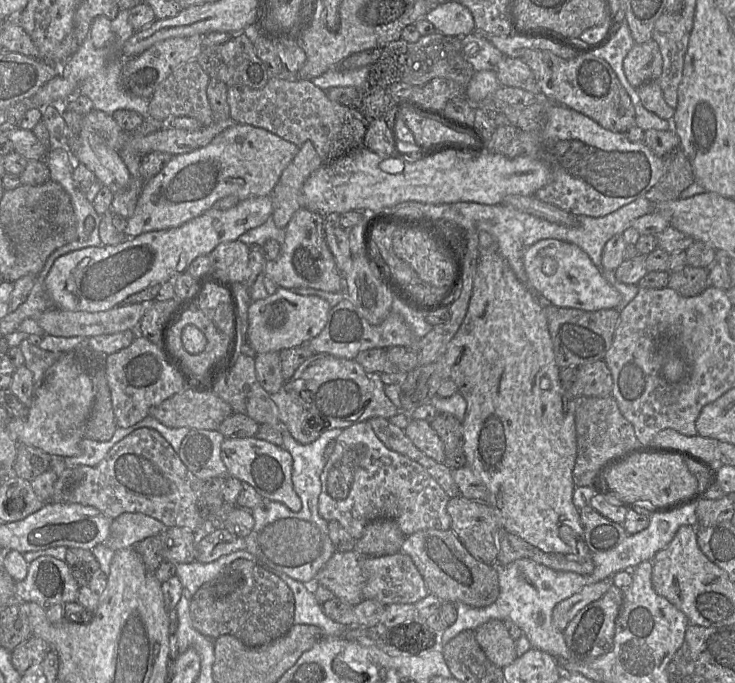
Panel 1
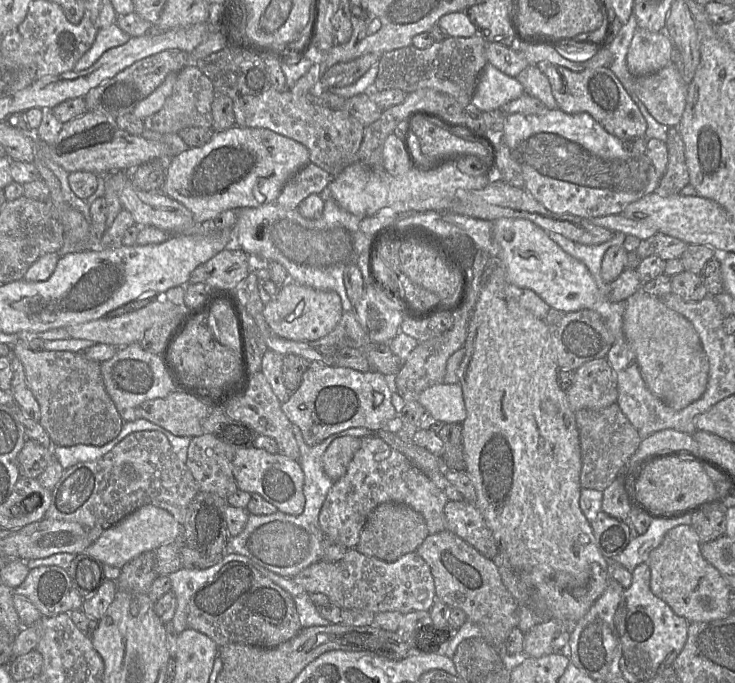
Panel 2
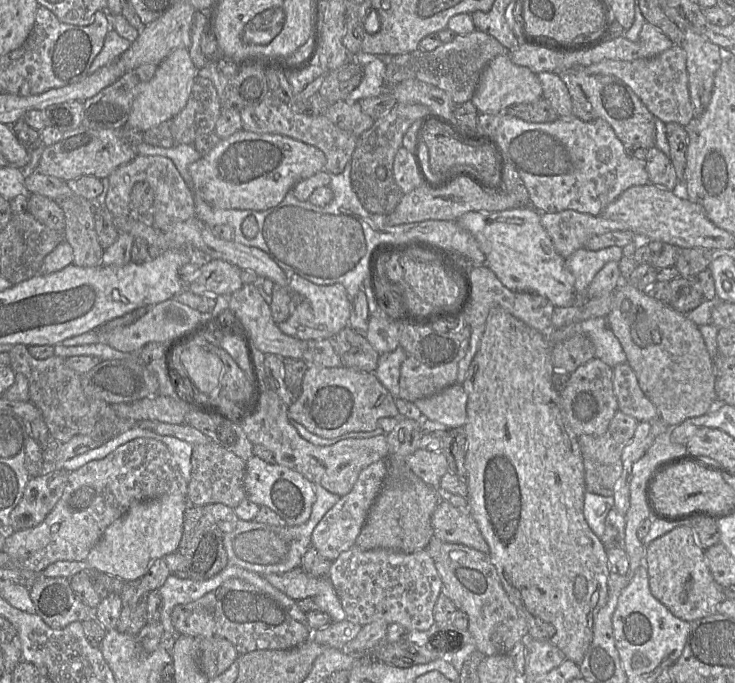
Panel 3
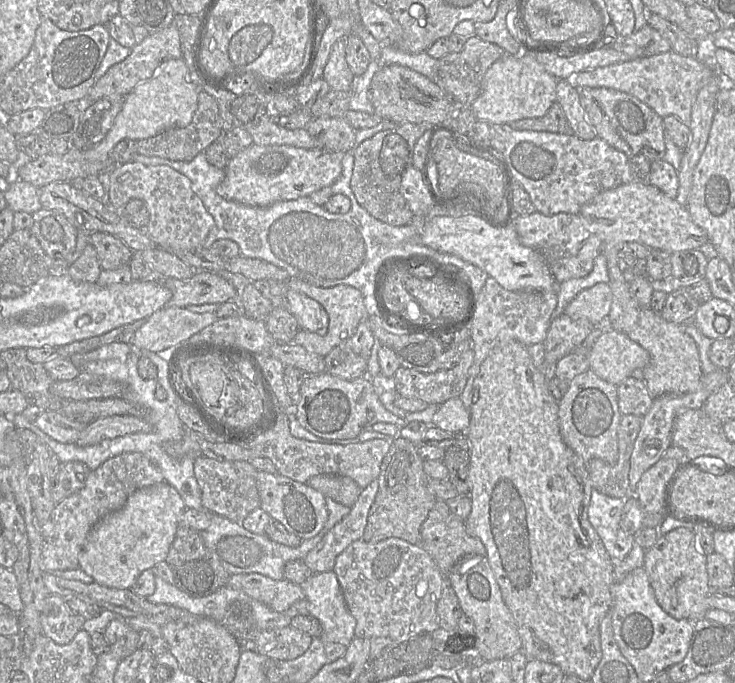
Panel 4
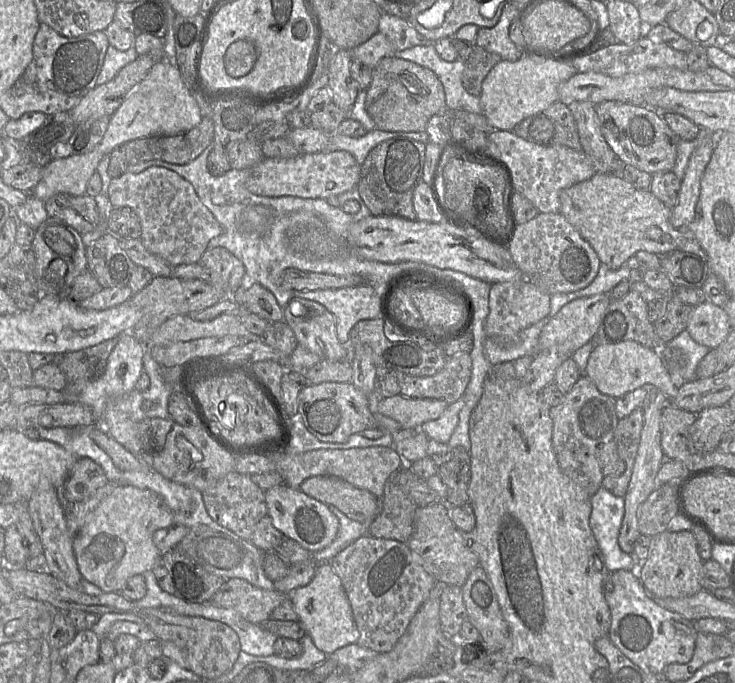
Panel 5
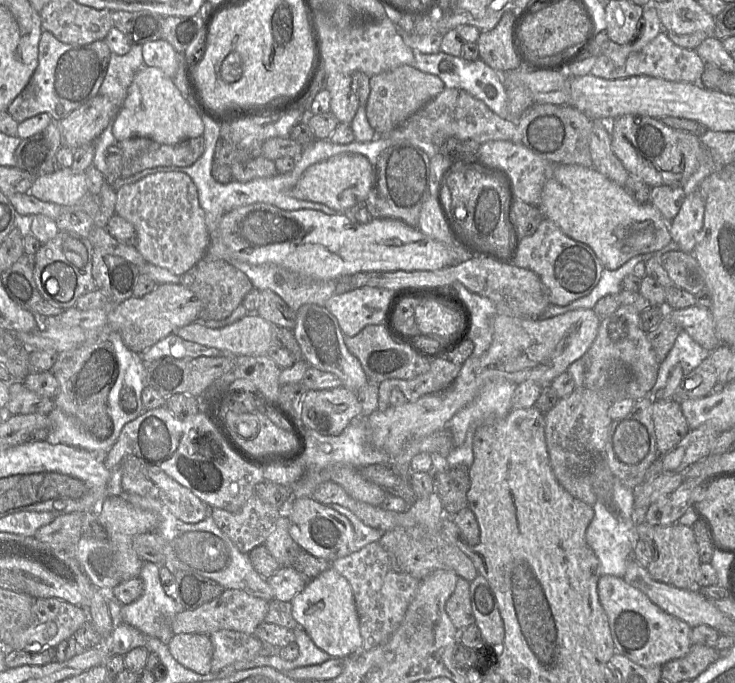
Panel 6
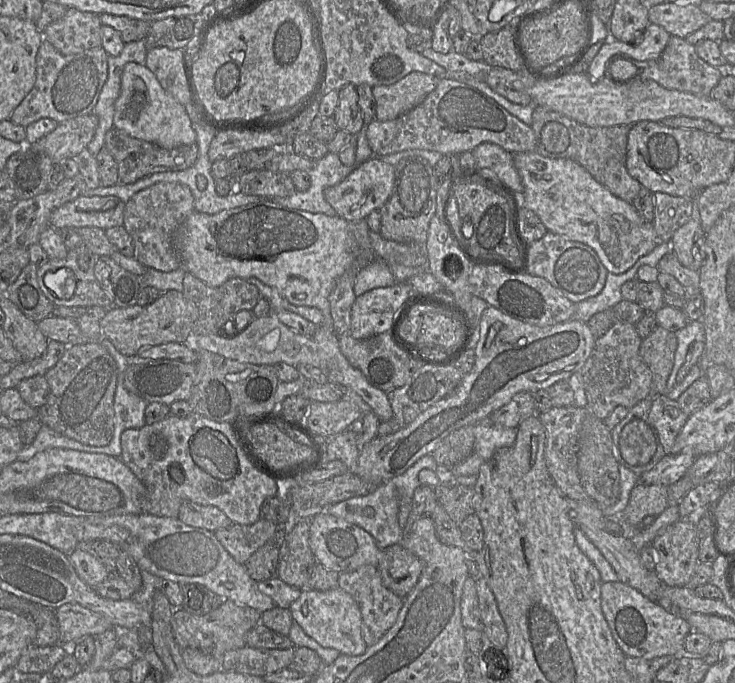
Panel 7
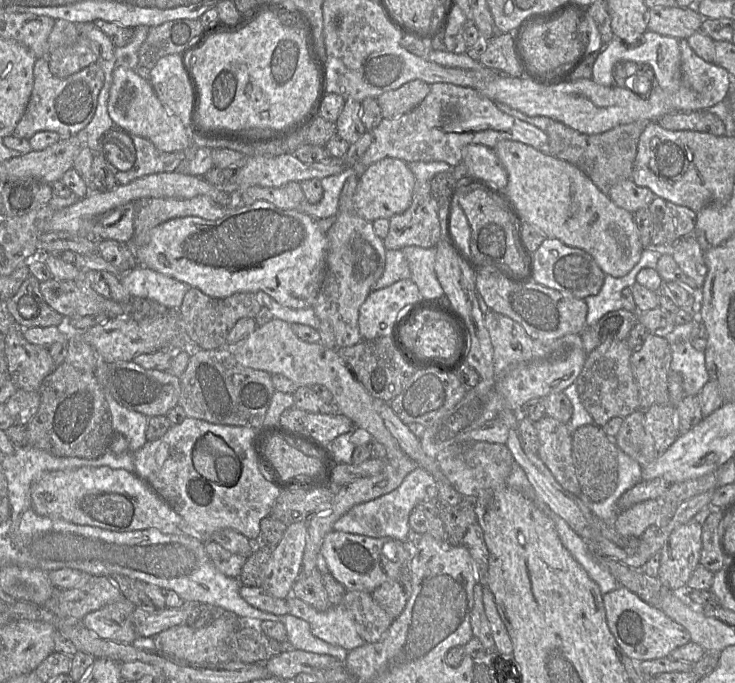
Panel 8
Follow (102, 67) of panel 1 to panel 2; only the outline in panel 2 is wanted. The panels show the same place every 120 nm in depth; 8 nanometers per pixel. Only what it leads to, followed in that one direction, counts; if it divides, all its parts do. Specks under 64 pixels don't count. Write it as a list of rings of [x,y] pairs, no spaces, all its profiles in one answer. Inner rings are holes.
[[[117,24],[99,29],[91,48],[76,62],[73,71],[82,71],[91,67],[107,50],[121,46],[129,41],[131,36]]]

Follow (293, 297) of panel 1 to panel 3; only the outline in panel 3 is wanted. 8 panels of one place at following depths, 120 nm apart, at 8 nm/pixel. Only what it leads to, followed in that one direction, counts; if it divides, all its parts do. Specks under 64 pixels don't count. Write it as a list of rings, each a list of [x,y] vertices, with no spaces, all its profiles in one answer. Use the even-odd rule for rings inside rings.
[[[294,274],[289,280],[289,290],[298,298],[293,299],[293,313],[286,321],[277,325],[285,335],[303,341],[332,340],[349,326],[352,302],[341,284],[316,285]]]

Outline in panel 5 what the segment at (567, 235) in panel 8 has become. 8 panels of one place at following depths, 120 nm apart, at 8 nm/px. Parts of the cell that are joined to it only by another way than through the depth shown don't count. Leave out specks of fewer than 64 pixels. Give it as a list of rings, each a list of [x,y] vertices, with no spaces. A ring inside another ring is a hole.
[[[597,173],[560,192],[560,214],[592,246],[601,263],[617,270],[638,251],[664,255],[681,249],[687,238],[694,237],[690,229],[678,229],[672,224],[672,208],[651,191],[641,191],[619,174]]]

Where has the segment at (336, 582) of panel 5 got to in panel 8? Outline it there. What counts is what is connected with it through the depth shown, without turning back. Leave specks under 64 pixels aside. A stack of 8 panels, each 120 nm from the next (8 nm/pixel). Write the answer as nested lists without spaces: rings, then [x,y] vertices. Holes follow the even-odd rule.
[[[292,593],[286,598],[289,613],[309,623],[317,638],[350,651],[365,644],[359,635],[351,614],[340,605],[318,611]]]

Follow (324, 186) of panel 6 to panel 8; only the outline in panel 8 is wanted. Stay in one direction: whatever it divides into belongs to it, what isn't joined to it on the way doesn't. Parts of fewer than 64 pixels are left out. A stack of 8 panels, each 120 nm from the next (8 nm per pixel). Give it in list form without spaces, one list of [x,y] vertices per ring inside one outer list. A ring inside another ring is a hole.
[[[384,158],[369,165],[358,178],[357,191],[353,197],[355,213],[370,222],[379,218],[390,219],[401,214],[411,205],[415,176],[408,164],[396,158]]]

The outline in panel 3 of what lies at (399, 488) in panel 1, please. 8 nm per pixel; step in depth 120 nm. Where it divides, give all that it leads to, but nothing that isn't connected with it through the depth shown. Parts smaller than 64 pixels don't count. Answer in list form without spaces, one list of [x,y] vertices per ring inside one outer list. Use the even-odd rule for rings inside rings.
[[[385,460],[370,464],[360,472],[351,491],[341,496],[338,502],[326,512],[316,525],[311,537],[311,546],[322,557],[333,562],[342,552],[355,545],[356,538],[366,521],[371,505],[382,489],[386,475]]]

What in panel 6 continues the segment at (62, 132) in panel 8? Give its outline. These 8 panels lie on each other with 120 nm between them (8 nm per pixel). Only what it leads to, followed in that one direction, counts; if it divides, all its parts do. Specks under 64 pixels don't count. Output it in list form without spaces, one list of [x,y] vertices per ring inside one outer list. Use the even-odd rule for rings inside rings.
[[[43,30],[38,44],[38,65],[28,84],[11,102],[6,112],[18,123],[40,113],[48,113],[52,120],[63,119],[98,94],[106,75],[110,54],[111,51],[104,39],[86,45],[66,44]]]

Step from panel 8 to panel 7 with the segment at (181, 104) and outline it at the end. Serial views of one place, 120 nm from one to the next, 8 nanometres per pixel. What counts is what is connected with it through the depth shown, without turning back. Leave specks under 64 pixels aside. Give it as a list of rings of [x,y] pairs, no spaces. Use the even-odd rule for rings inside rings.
[[[156,47],[147,50],[145,66],[167,93],[186,106],[191,104],[191,95],[185,76],[183,55],[182,49]]]

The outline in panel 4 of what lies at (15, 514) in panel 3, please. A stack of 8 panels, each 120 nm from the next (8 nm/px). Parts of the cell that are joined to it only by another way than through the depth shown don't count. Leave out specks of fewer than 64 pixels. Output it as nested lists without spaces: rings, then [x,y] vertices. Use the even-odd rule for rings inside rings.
[[[73,461],[63,464],[52,488],[52,499],[58,504],[65,498],[81,490],[91,469],[84,463]]]

